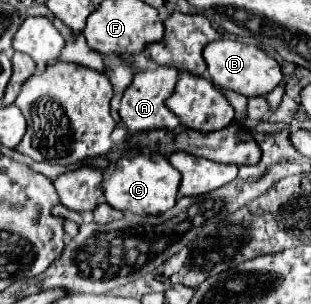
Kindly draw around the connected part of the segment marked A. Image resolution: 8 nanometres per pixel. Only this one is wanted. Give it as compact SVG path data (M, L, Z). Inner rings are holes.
M157 66L155 70L135 72L133 82L125 90L123 100L121 100L121 108L119 108L119 116L121 116L123 124L127 126L129 134L135 134L141 130L155 130L155 128L165 128L165 130L179 128L177 116L171 110L167 110L167 106L165 106L165 100L173 94L173 88L177 82L177 72L179 70L165 68L165 66Z

